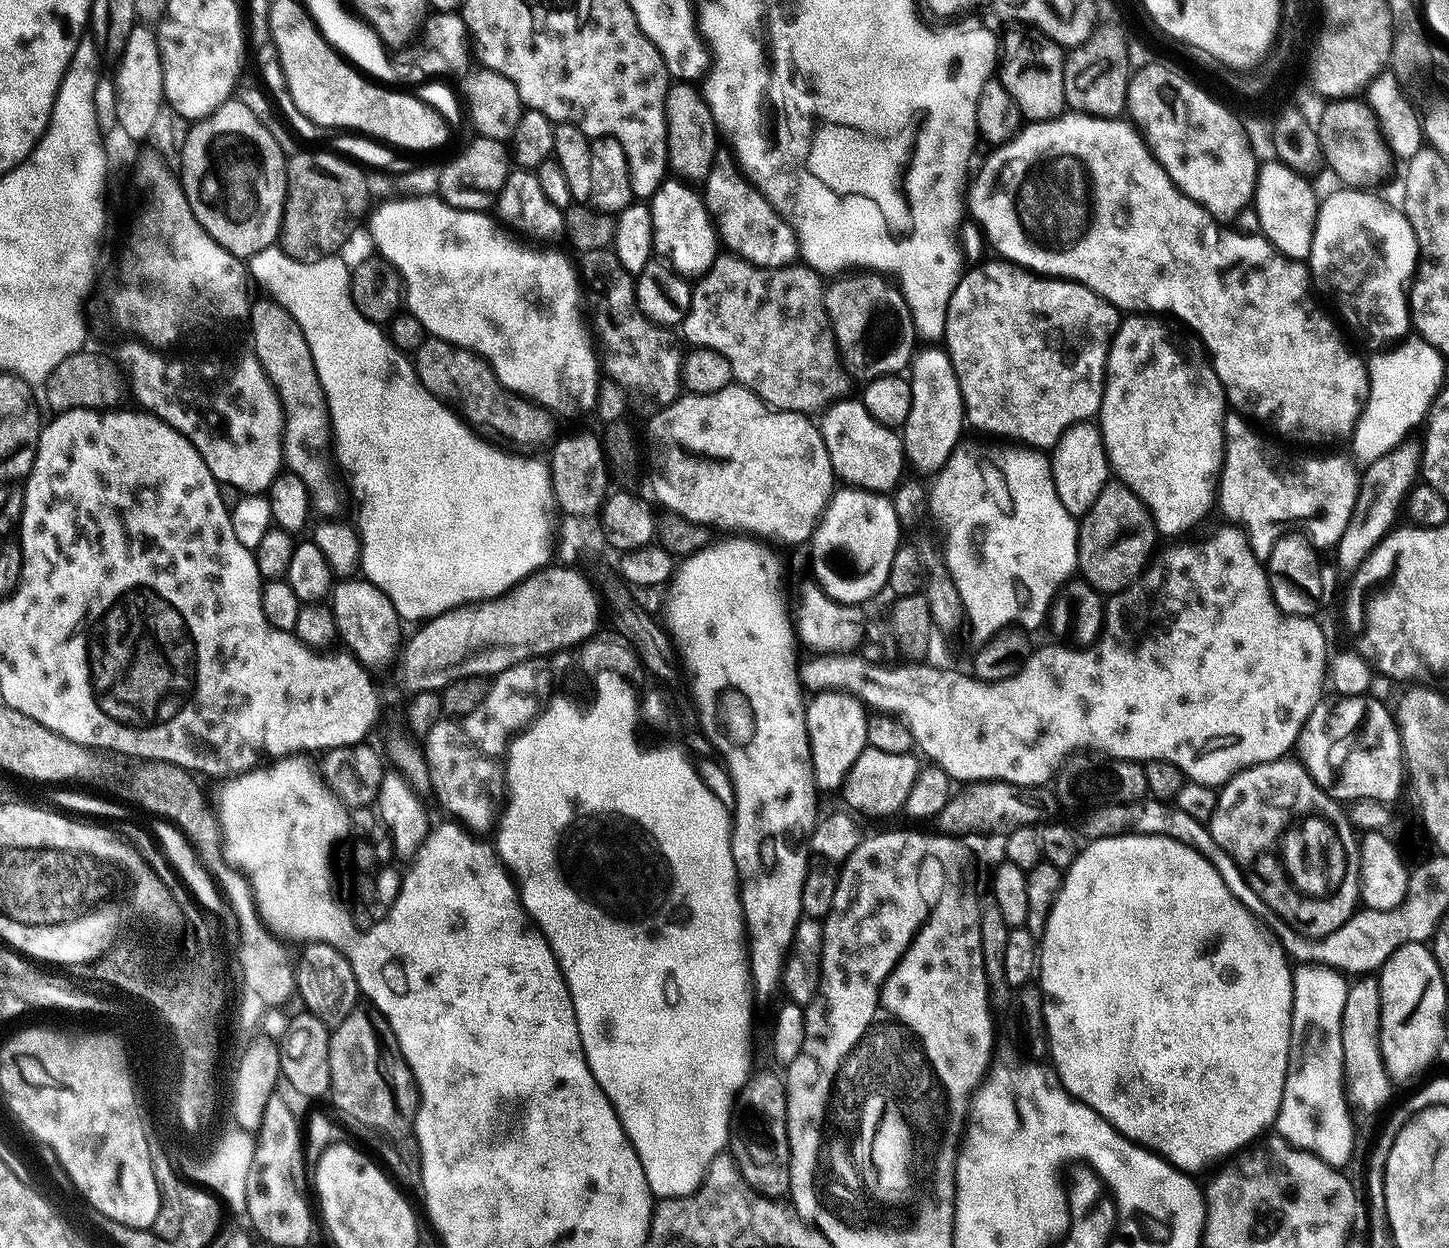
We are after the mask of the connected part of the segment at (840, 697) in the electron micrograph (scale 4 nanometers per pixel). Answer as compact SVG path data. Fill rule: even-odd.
M841 690L815 693L806 704L808 741L812 755L812 773L817 789L839 789L855 760L869 746L868 721L870 712L859 696Z

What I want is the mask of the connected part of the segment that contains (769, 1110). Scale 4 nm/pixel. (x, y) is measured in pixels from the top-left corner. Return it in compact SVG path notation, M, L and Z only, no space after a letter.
M753 1071L736 1096L732 1105L730 1125L730 1155L736 1160L736 1167L743 1174L745 1182L761 1196L784 1198L790 1186L790 1150L788 1149L788 1090L783 1079L772 1072Z

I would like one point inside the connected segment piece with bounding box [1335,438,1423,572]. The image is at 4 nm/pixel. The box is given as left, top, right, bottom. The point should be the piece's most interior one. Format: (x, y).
(1384, 485)

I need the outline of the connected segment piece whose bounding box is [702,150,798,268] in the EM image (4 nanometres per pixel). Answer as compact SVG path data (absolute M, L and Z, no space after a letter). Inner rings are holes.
M717 151L710 174L702 182L704 204L712 215L719 243L723 247L725 244L731 255L740 256L760 268L789 267L798 256L794 230L740 171L735 159L725 152Z

